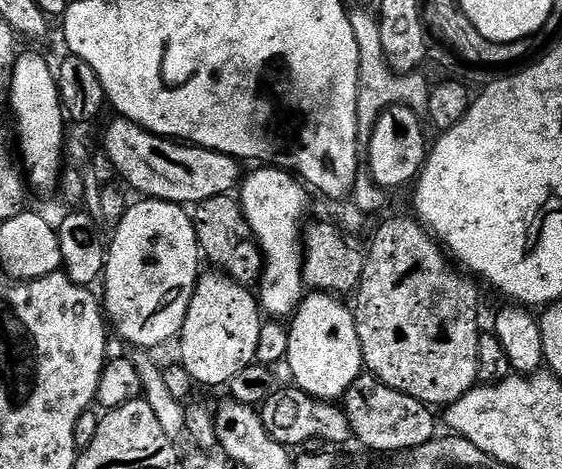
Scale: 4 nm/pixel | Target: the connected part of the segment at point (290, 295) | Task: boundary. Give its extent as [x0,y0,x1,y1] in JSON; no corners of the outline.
[237,168,309,320]

